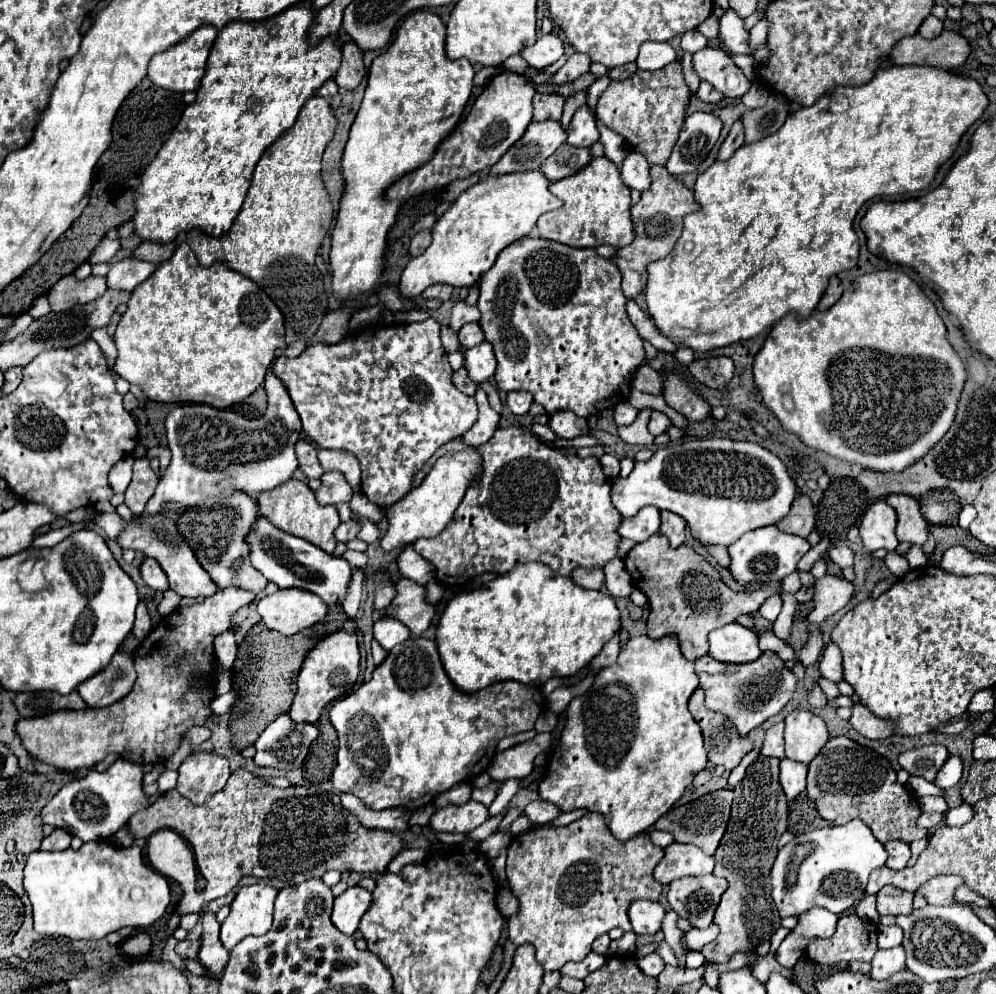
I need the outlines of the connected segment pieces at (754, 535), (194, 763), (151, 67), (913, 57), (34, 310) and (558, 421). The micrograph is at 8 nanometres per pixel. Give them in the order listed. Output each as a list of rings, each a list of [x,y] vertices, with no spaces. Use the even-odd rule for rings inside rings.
[[[764,526],[762,530],[752,530],[742,534],[742,538],[738,538],[732,546],[728,546],[728,552],[732,558],[730,572],[738,584],[780,582],[798,570],[798,562],[808,550],[810,550],[810,544],[806,538],[786,534],[778,530],[778,526]]]
[[[192,752],[178,768],[176,790],[194,804],[208,802],[232,774],[228,760],[214,752]]]
[[[202,26],[198,30],[194,30],[190,36],[186,36],[182,40],[182,44],[174,44],[164,52],[158,52],[152,56],[150,64],[148,64],[148,78],[156,84],[162,86],[166,90],[174,90],[174,92],[194,92],[200,86],[200,80],[204,78],[206,72],[206,58],[208,52],[212,48],[212,42],[216,38],[216,28],[214,26]]]
[[[946,30],[932,40],[924,40],[920,34],[902,38],[890,54],[896,66],[926,64],[926,66],[944,68],[944,70],[952,70],[964,64],[968,56],[970,56],[968,40],[958,32],[946,32]]]
[[[46,296],[38,298],[38,300],[32,304],[32,308],[28,310],[28,314],[30,314],[32,318],[40,318],[40,316],[44,316],[44,314],[48,314],[48,312],[50,312],[50,306],[48,306]]]
[[[558,412],[550,416],[550,428],[558,438],[578,438],[582,434],[588,434],[588,420],[578,418],[572,412]]]

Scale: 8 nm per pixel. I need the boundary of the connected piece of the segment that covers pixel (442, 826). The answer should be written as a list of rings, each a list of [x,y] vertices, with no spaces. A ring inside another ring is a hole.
[[[468,800],[462,806],[444,806],[438,808],[430,820],[430,826],[436,832],[450,832],[450,834],[466,834],[490,818],[488,808]]]

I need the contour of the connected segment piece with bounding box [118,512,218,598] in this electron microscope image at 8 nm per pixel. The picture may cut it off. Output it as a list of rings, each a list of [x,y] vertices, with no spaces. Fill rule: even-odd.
[[[156,514],[150,516],[142,522],[130,524],[120,536],[118,536],[118,544],[122,548],[132,548],[132,550],[140,550],[144,556],[156,558],[158,564],[162,566],[162,570],[166,572],[168,580],[170,580],[170,588],[180,594],[180,596],[192,596],[192,598],[208,598],[212,594],[216,594],[218,586],[214,584],[214,580],[208,576],[208,572],[198,564],[198,560],[194,558],[192,550],[188,548],[188,544],[184,542],[184,538],[180,536],[180,532],[176,530],[176,524],[172,520],[168,520],[164,514]]]

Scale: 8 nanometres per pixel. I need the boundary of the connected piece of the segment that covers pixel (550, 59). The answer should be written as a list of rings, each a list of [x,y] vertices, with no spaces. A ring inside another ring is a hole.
[[[542,34],[534,46],[524,48],[520,54],[528,62],[528,66],[544,70],[564,54],[564,48],[562,48],[562,40],[556,34]]]

